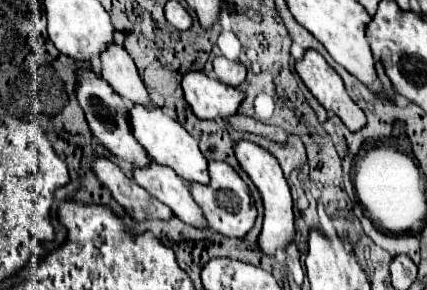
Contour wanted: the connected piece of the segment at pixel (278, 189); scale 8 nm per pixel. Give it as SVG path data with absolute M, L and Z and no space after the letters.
M250 140L236 142L234 144L234 154L236 154L236 160L242 166L242 170L250 176L250 180L254 182L254 186L262 194L264 226L262 226L262 234L258 238L258 244L260 244L260 248L264 248L264 254L276 254L278 248L286 248L290 244L290 236L294 232L292 196L290 196L290 188L286 184L286 178L282 174L282 168L280 168L278 160L268 150L260 148L258 144L254 144Z

